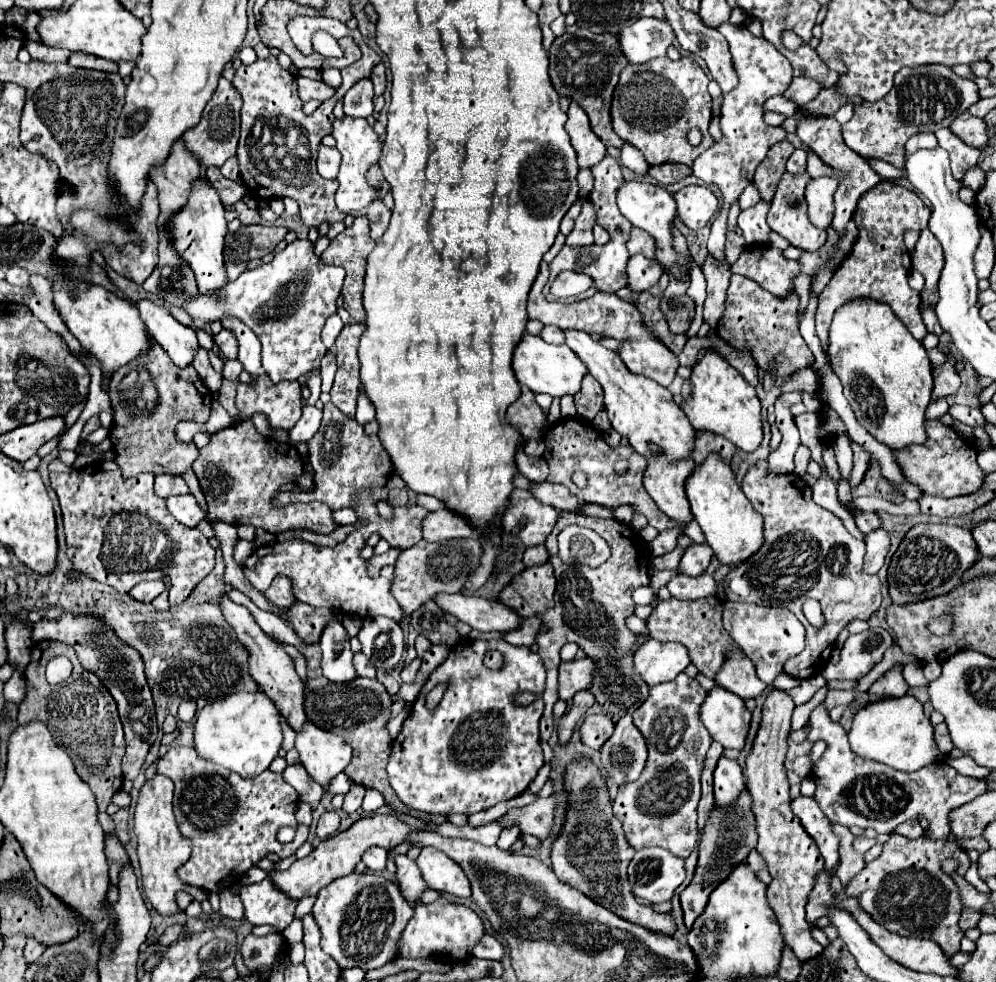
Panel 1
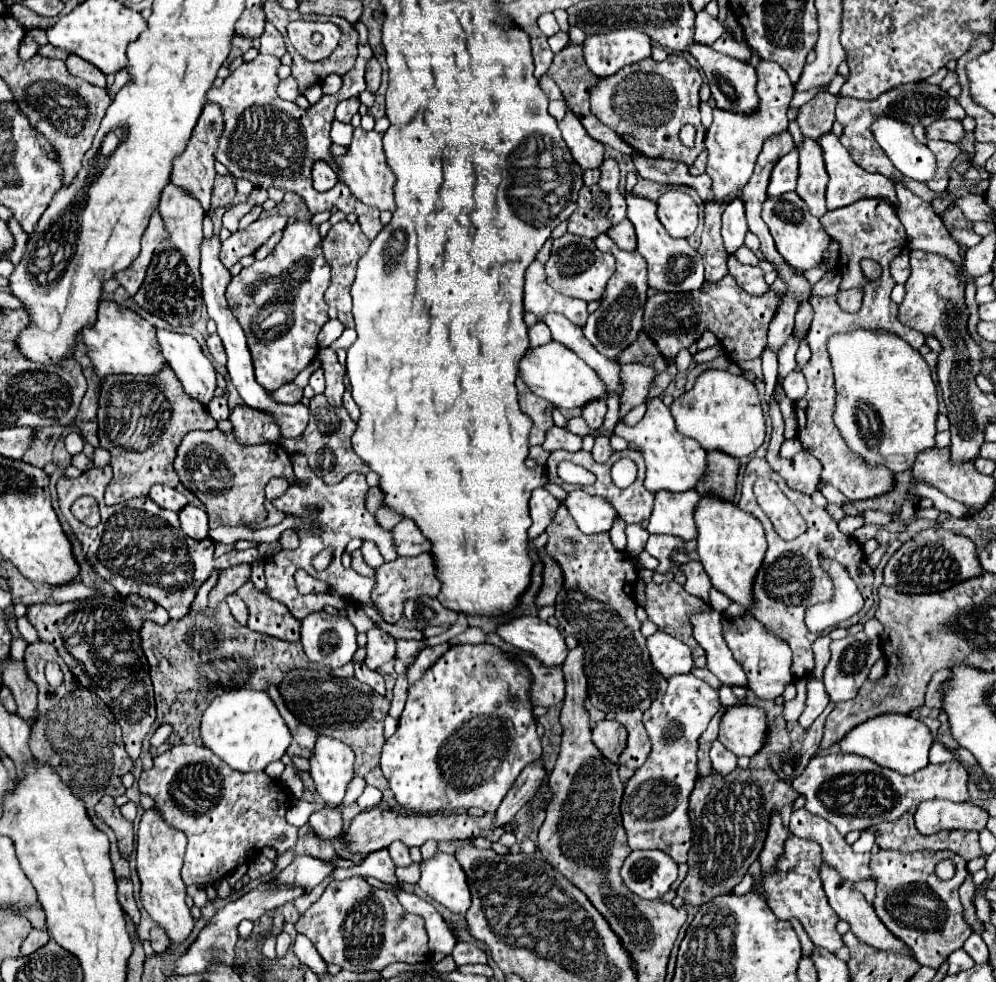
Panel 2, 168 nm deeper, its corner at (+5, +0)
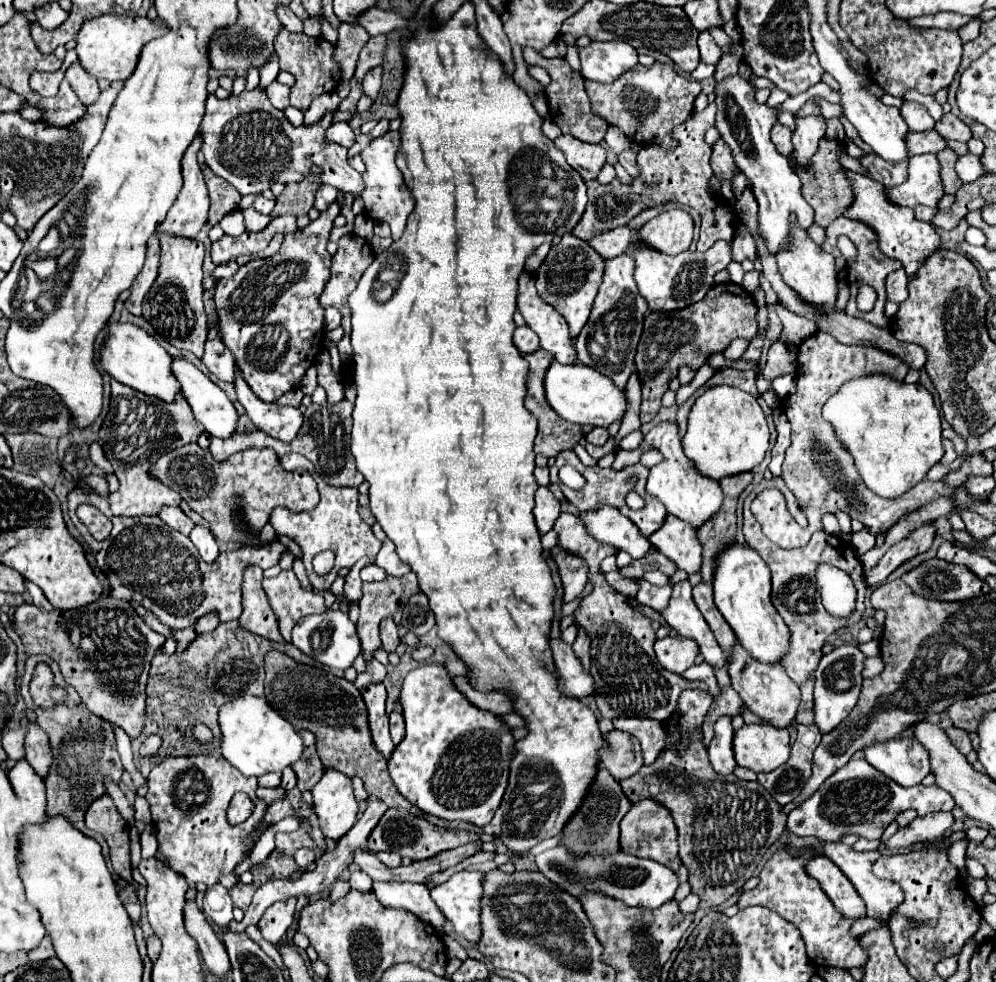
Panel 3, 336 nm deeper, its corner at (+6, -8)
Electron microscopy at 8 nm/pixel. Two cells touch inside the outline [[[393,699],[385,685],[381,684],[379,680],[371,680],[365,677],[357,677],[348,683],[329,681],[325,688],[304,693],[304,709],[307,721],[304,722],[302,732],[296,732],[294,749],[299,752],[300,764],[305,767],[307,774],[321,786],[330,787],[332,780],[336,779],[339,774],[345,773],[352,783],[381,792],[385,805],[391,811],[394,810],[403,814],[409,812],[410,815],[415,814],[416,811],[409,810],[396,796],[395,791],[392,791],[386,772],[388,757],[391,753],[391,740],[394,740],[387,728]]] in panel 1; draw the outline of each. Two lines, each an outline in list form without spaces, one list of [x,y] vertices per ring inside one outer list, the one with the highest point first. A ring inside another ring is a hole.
[[[357,677],[348,683],[329,681],[325,688],[304,693],[304,709],[307,721],[318,728],[342,736],[343,740],[351,746],[353,759],[344,773],[352,783],[378,790],[383,794],[385,805],[391,811],[403,814],[409,812],[410,815],[415,814],[416,811],[409,810],[396,796],[395,791],[392,791],[386,772],[391,753],[391,740],[394,740],[387,728],[393,699],[379,680]]]
[[[304,722],[302,732],[296,732],[294,749],[300,754],[300,764],[307,774],[324,787],[344,773],[353,759],[353,750],[343,737]]]

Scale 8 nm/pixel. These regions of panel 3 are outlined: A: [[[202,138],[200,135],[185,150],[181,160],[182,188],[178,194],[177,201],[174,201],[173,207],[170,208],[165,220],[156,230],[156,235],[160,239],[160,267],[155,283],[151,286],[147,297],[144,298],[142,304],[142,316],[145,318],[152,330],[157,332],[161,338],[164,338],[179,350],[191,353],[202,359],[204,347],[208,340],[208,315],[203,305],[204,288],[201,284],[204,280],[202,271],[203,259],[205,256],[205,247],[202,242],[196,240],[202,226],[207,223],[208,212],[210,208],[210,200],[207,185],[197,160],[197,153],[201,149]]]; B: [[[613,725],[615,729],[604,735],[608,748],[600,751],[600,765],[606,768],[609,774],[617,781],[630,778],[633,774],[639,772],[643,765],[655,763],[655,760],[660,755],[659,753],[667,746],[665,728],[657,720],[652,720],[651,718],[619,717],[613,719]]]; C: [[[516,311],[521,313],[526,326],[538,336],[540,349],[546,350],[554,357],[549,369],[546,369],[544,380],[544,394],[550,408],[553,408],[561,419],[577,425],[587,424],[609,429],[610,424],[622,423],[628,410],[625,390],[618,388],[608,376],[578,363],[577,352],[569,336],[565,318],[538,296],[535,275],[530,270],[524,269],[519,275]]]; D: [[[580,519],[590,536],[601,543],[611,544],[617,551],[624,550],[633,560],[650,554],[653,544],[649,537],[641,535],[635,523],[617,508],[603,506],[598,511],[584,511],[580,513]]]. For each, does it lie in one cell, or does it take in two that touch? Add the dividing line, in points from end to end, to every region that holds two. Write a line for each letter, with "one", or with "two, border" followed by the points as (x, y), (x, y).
A: two, border (159, 236), (161, 234), (170, 234), (195, 239)
B: two, border (615, 729), (626, 731), (637, 740), (641, 748), (644, 764)
C: two, border (553, 359), (562, 363), (577, 363)
D: one

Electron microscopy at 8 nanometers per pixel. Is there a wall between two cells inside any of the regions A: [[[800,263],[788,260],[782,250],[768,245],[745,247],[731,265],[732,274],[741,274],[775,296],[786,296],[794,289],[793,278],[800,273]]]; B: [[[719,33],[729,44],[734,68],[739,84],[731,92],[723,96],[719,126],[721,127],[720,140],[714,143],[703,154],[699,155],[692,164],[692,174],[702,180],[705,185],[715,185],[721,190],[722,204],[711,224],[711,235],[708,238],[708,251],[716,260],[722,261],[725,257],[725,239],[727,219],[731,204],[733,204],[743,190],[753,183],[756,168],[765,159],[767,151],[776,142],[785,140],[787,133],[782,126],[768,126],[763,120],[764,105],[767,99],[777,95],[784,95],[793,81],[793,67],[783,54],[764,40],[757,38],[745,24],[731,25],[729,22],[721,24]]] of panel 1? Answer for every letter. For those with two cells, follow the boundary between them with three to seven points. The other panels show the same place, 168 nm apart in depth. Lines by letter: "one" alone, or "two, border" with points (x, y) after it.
A: one
B: one

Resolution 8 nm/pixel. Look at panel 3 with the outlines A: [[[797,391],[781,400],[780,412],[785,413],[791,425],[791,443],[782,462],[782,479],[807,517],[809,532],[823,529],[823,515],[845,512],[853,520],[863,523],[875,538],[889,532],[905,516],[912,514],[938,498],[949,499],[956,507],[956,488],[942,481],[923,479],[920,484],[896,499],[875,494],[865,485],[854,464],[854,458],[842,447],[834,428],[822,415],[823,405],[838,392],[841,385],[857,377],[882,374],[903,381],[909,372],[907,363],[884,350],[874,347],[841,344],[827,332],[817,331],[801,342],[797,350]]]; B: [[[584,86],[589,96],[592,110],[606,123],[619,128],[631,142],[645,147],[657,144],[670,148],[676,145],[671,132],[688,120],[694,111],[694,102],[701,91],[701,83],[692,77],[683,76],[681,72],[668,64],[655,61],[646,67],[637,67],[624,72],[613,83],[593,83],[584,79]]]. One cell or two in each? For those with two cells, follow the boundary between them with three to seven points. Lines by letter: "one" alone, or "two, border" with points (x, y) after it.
A: one
B: one

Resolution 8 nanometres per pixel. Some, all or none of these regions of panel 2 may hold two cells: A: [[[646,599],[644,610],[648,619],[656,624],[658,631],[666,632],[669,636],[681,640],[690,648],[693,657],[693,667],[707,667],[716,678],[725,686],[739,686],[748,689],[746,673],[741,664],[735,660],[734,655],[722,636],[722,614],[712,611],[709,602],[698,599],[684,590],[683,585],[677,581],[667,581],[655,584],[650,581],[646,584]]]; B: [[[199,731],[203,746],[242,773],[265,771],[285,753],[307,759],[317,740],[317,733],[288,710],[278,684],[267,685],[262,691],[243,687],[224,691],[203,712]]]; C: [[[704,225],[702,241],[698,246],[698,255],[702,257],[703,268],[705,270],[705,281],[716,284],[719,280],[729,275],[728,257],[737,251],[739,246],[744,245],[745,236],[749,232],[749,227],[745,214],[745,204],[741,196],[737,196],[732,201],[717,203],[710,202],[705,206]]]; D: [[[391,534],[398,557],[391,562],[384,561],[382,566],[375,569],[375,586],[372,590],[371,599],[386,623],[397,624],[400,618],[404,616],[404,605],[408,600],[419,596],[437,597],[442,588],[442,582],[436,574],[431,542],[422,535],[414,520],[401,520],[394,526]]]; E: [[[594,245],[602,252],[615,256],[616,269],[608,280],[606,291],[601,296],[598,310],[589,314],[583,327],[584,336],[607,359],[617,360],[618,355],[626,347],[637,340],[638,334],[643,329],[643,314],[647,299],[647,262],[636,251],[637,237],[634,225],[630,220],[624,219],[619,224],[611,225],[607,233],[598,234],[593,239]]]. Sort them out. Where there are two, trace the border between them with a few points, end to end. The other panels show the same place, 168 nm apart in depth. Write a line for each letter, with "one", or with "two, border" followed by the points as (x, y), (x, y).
A: two, border (711, 610), (696, 612), (689, 619), (693, 637), (704, 650), (707, 666)
B: two, border (262, 690), (276, 705), (289, 729), (290, 741), (287, 752)
C: two, border (724, 203), (720, 217), (720, 235), (728, 255)
D: two, border (430, 551), (424, 551), (418, 555), (398, 555)
E: two, border (607, 233), (621, 249), (635, 251)

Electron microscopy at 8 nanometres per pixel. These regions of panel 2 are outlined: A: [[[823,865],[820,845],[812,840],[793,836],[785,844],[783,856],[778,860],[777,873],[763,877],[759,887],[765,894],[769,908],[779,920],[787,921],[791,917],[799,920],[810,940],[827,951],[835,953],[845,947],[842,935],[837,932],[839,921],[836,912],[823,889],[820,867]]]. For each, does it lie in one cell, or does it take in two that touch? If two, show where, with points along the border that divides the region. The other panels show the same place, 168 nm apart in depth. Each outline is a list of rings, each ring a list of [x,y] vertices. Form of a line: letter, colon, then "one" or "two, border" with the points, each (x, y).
A: one

